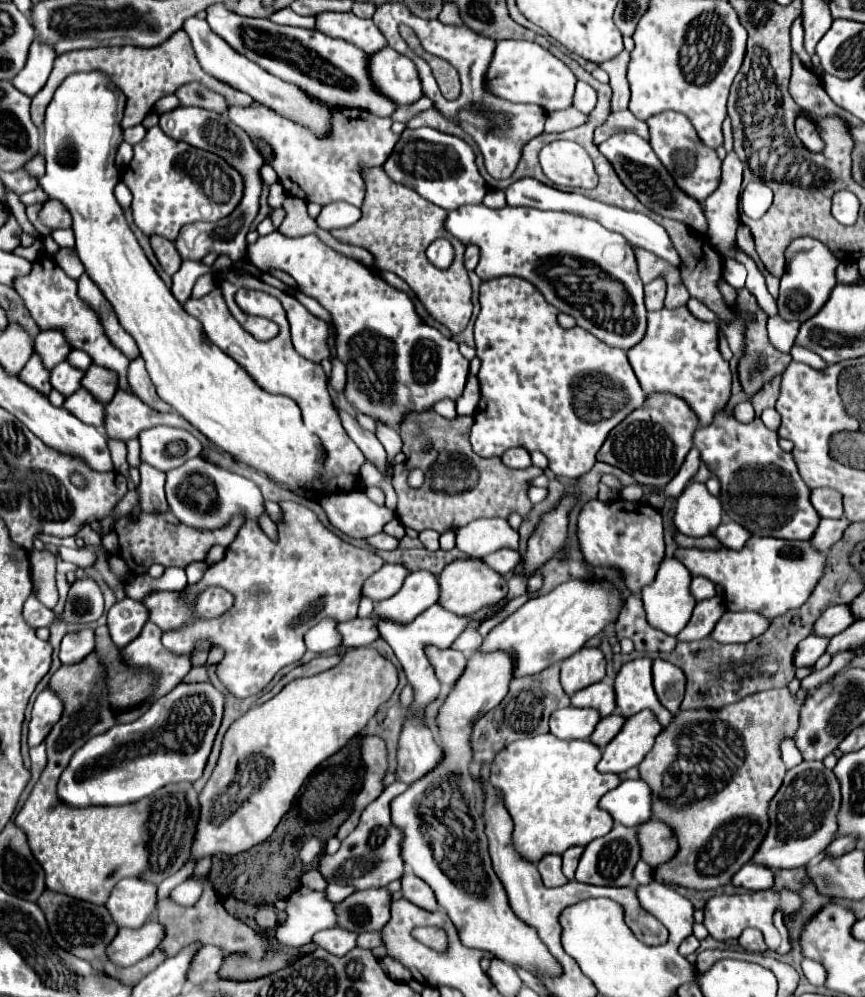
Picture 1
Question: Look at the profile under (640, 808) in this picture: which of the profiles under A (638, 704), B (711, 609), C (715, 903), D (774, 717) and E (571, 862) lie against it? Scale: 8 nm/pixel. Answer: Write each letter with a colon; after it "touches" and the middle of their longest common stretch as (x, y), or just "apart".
A: apart
B: apart
C: apart
D: touches (650, 793)
E: apart

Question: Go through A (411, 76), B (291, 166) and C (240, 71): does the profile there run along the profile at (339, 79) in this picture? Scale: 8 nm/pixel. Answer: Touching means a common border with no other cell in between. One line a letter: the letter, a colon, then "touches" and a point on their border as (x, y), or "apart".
A: touches (374, 86)
B: touches (362, 109)
C: touches (264, 68)

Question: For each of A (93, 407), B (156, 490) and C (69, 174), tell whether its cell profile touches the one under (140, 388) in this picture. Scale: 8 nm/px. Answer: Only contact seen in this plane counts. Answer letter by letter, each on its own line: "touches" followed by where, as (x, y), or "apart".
A: apart
B: apart
C: touches (154, 385)

